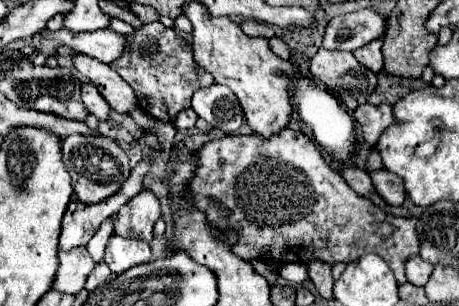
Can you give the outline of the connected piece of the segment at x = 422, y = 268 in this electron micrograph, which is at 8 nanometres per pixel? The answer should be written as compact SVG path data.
M421 256L409 258L405 268L407 268L407 280L415 286L425 286L433 272L433 264L427 264L425 260L421 260Z

